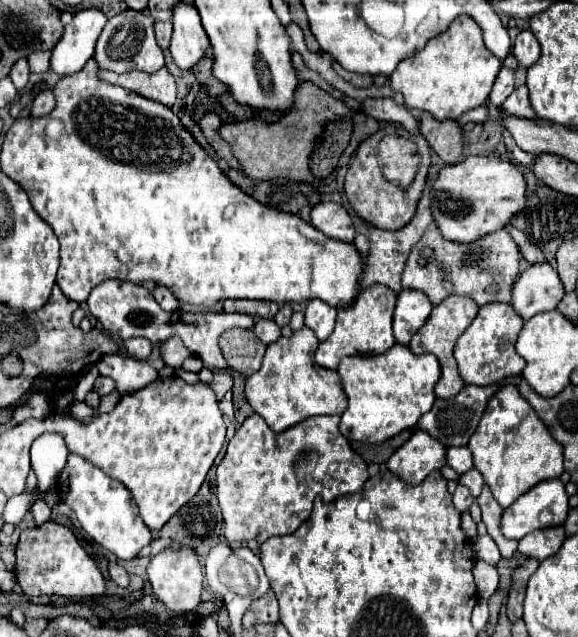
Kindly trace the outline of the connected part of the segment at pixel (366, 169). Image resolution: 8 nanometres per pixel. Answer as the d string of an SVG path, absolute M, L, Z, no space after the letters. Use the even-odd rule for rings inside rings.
M374 133L372 137L368 137L366 141L362 141L362 145L358 147L352 163L350 163L350 169L346 173L346 181L344 181L344 191L348 195L348 201L352 205L352 209L370 225L374 227L382 227L382 229L400 229L404 227L414 211L416 211L416 203L422 195L422 189L424 189L424 183L426 183L426 173L428 173L428 167L430 167L430 147L426 143L424 137L414 137L414 143L418 145L418 151L420 151L420 169L412 181L410 187L402 189L398 185L392 185L380 171L380 165L376 161L376 145L380 141L380 133Z

